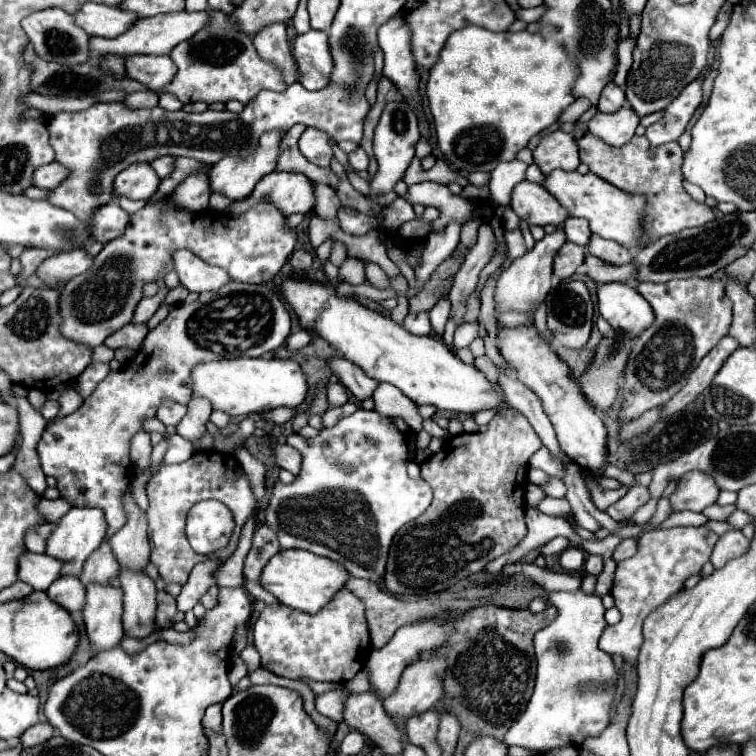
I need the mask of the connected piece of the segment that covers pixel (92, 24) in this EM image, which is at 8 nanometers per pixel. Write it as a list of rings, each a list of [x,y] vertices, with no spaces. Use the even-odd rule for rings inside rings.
[[[84,4],[80,10],[74,12],[74,22],[76,26],[84,28],[102,28],[98,32],[88,32],[92,36],[104,36],[104,38],[116,38],[132,22],[136,22],[134,14],[122,12],[118,6],[100,6],[100,4]]]

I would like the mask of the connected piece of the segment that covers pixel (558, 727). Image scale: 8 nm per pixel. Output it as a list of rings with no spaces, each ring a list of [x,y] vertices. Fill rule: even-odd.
[[[550,592],[548,604],[558,608],[558,618],[536,632],[534,648],[538,660],[536,688],[522,712],[504,736],[508,746],[524,746],[534,752],[548,752],[560,746],[580,746],[586,736],[596,736],[608,726],[608,712],[614,700],[614,690],[580,692],[584,682],[614,682],[616,668],[612,656],[598,648],[598,638],[606,628],[602,600],[592,594],[578,592]]]

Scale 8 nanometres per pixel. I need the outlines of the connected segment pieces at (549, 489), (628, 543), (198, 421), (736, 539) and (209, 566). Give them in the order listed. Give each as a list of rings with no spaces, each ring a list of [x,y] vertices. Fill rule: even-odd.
[[[550,476],[546,484],[540,484],[540,488],[544,490],[546,496],[554,496],[554,498],[564,498],[564,494],[566,494],[566,486],[554,476]]]
[[[624,540],[618,548],[616,548],[616,552],[614,552],[614,560],[616,562],[620,562],[620,560],[626,560],[626,558],[630,558],[630,556],[634,556],[636,554],[636,542],[634,540]]]
[[[190,398],[188,402],[188,412],[186,416],[178,422],[178,434],[184,436],[190,442],[198,442],[202,438],[202,434],[206,432],[206,422],[212,414],[212,406],[206,398]]]
[[[730,530],[730,532],[722,534],[714,546],[710,562],[714,564],[714,568],[724,566],[728,560],[744,554],[748,550],[748,542],[750,540],[742,534],[742,530]]]
[[[208,560],[202,562],[200,566],[194,566],[188,582],[182,586],[182,592],[176,598],[178,610],[180,612],[188,612],[194,608],[194,604],[200,600],[200,596],[208,590],[208,586],[214,586],[216,580],[212,576],[212,572],[220,566],[218,560]]]

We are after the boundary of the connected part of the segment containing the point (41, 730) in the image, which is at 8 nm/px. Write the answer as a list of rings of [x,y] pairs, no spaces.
[[[36,724],[36,726],[32,726],[32,728],[28,728],[22,736],[20,736],[20,744],[22,744],[22,748],[34,748],[34,746],[40,746],[40,744],[44,744],[46,740],[50,740],[52,738],[52,732],[54,732],[54,728],[50,726],[50,724]]]

